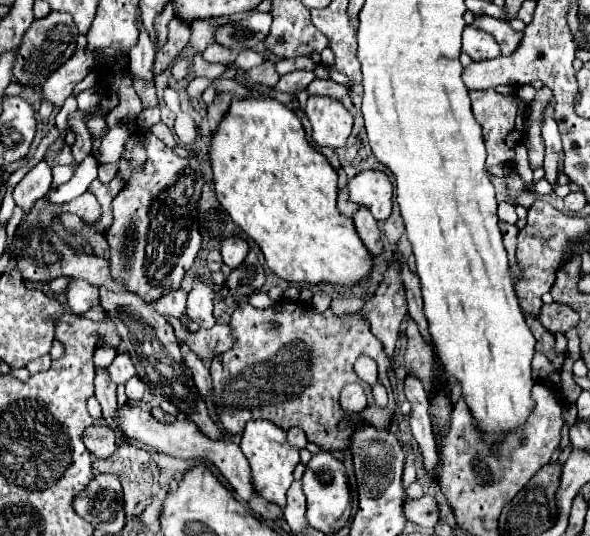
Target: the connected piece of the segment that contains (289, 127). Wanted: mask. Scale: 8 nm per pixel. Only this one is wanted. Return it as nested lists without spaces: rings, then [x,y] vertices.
[[[246,98],[246,100],[232,102],[228,114],[222,118],[216,134],[212,136],[212,142],[210,142],[210,162],[212,162],[212,170],[214,170],[214,190],[216,190],[218,202],[232,216],[236,226],[240,226],[258,244],[258,248],[262,250],[262,254],[266,258],[268,268],[276,276],[280,276],[282,280],[288,280],[288,282],[304,282],[304,284],[310,284],[310,286],[332,284],[332,286],[344,286],[344,288],[352,288],[352,286],[360,284],[362,280],[370,278],[370,274],[374,270],[374,258],[366,250],[366,246],[360,240],[360,236],[356,234],[352,218],[340,214],[338,208],[336,208],[336,192],[338,192],[336,180],[338,180],[338,176],[336,176],[334,168],[330,166],[330,162],[314,146],[310,146],[310,142],[306,140],[306,132],[302,128],[300,118],[290,108],[286,108],[284,104],[276,102],[274,98]]]

